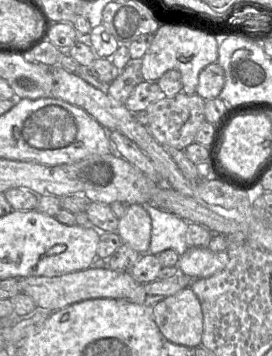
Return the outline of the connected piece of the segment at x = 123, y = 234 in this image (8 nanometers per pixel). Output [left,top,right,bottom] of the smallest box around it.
[116,204,151,255]

